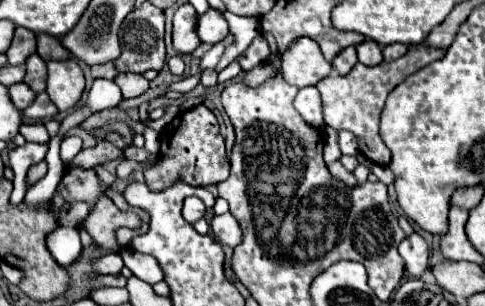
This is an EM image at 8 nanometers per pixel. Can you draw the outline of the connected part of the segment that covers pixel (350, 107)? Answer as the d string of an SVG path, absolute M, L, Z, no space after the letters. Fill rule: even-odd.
M421 42L421 44L409 46L407 54L401 60L393 60L389 64L381 62L379 66L365 66L365 64L357 62L355 68L347 76L335 76L335 78L327 76L327 78L323 78L317 84L317 90L321 92L325 124L335 128L335 130L349 130L351 134L355 134L361 154L375 164L387 166L391 162L391 152L379 136L379 116L381 116L381 110L385 106L389 92L397 84L401 84L409 74L425 68L433 60L441 60L441 56L445 56L445 52L447 50L443 50L443 48L433 48L425 42Z

